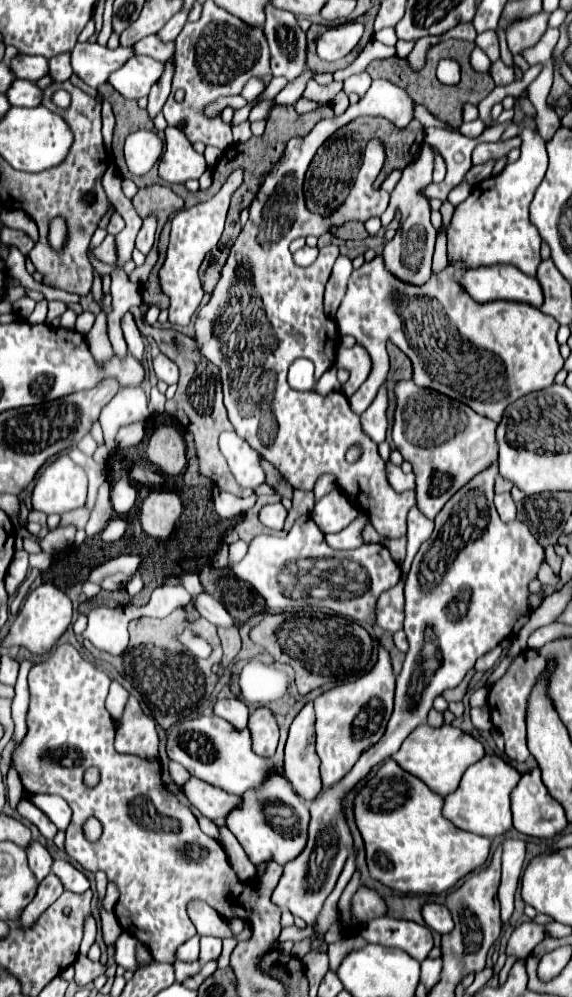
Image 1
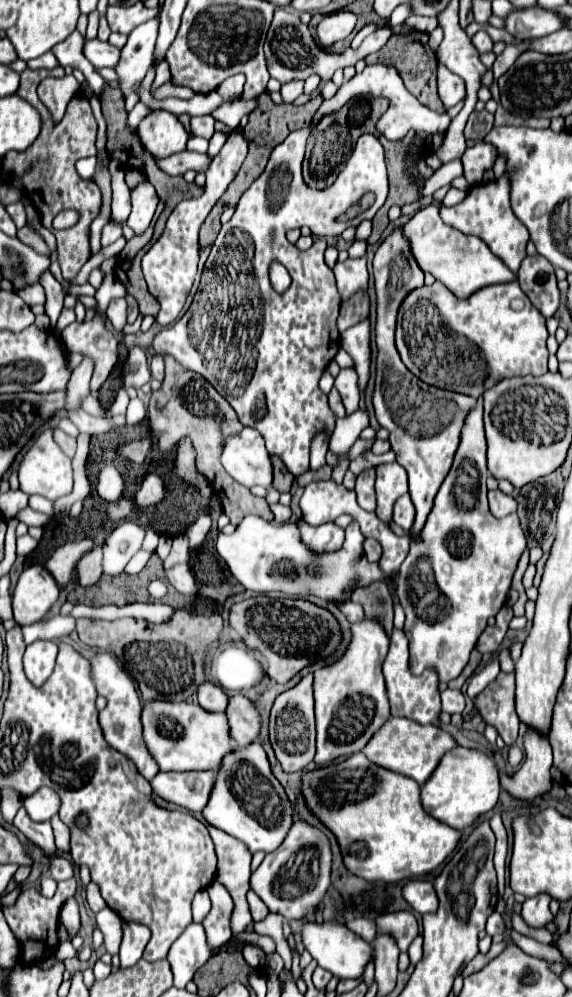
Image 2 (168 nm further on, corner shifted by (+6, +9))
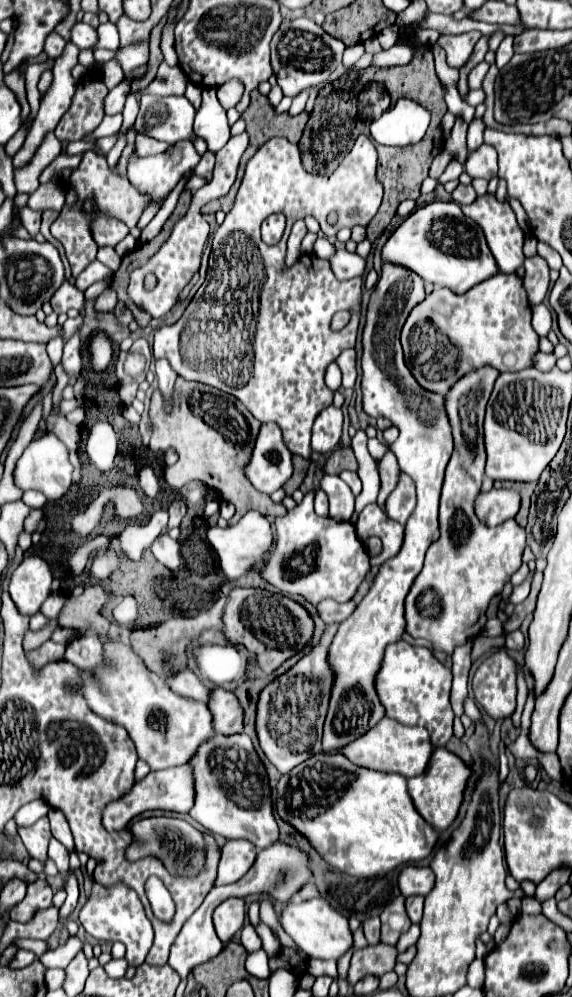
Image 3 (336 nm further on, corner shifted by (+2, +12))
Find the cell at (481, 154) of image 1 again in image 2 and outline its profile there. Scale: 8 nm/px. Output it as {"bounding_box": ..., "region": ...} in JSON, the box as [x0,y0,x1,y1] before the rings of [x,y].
{"bounding_box":[461,141,497,185],"region":[[[481,141],[481,143],[475,143],[471,149],[467,149],[461,161],[463,161],[463,175],[469,181],[469,185],[481,183],[485,171],[493,169],[495,159],[497,159],[497,151],[489,143]]]}

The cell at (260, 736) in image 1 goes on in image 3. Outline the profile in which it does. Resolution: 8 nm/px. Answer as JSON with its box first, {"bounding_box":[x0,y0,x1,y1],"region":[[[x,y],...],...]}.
{"bounding_box":[209,688,243,736],"region":[[[215,688],[211,692],[209,710],[213,714],[213,728],[217,734],[233,736],[243,732],[243,706],[233,692]]]}

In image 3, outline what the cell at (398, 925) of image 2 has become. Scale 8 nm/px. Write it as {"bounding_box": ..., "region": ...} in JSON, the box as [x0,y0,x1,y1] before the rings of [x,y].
{"bounding_box":[405,896,423,924],"region":[[[409,896],[405,900],[405,908],[407,908],[407,914],[411,918],[413,924],[419,924],[421,922],[421,914],[423,914],[423,896]]]}

